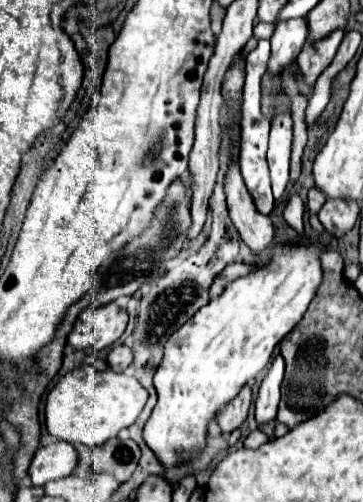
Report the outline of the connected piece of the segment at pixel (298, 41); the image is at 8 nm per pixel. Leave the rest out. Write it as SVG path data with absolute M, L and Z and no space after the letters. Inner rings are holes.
M304 18L278 22L270 42L272 42L272 52L270 52L266 74L280 76L284 68L288 68L290 64L296 62L300 50L306 44L306 22L304 22Z

